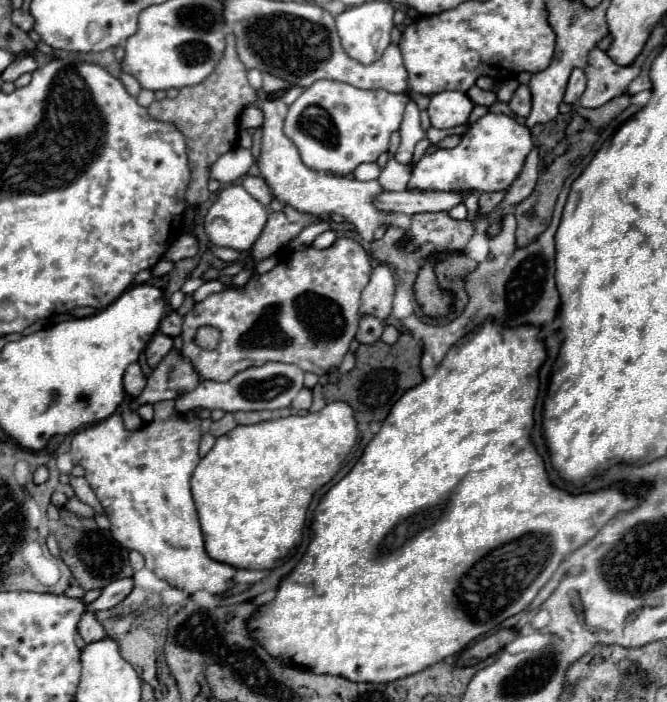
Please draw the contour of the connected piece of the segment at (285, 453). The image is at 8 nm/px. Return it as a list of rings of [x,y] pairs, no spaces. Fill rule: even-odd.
[[[330,402],[320,412],[306,416],[292,414],[288,418],[268,420],[262,424],[238,426],[226,436],[220,436],[214,448],[196,466],[190,486],[202,524],[204,544],[210,558],[248,570],[272,570],[274,562],[290,556],[302,542],[308,506],[324,484],[340,470],[344,458],[358,438],[354,410],[346,402]]]

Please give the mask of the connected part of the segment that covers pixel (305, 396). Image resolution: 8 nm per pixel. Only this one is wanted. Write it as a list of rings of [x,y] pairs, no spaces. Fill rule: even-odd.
[[[304,388],[294,400],[292,400],[292,408],[296,410],[308,410],[312,404],[312,392],[308,388]]]

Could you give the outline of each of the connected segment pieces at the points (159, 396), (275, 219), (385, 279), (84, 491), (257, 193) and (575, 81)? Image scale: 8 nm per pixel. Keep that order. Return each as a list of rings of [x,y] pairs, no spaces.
[[[176,350],[166,354],[166,360],[158,364],[158,368],[150,374],[146,388],[138,398],[134,398],[140,406],[142,404],[158,404],[162,400],[174,400],[182,392],[190,392],[200,384],[198,374],[192,370],[190,362],[184,360]]]
[[[284,206],[284,210],[280,212],[270,212],[262,234],[250,248],[250,256],[254,258],[254,262],[262,262],[274,256],[282,246],[286,246],[294,236],[298,236],[302,228],[314,222],[318,222],[316,216],[300,214],[290,206]]]
[[[380,264],[374,268],[368,286],[362,290],[360,316],[374,316],[386,320],[394,300],[394,276],[388,266]]]
[[[70,476],[70,484],[72,484],[74,492],[76,492],[76,498],[80,498],[84,504],[92,506],[96,514],[106,514],[106,512],[104,512],[104,508],[102,508],[102,504],[100,504],[100,500],[94,496],[92,488],[86,484],[86,480],[84,480],[84,478]]]
[[[246,176],[242,186],[246,188],[246,192],[250,192],[250,196],[254,196],[264,206],[270,204],[270,200],[272,200],[270,198],[270,188],[268,188],[268,184],[260,176]]]
[[[576,68],[568,80],[568,88],[566,88],[566,96],[564,96],[564,102],[568,104],[576,104],[580,100],[580,96],[584,94],[586,90],[586,76],[584,76],[584,70]]]

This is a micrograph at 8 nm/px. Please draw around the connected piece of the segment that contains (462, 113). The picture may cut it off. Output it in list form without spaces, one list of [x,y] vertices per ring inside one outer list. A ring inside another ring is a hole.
[[[446,90],[438,92],[430,98],[428,116],[434,128],[454,128],[464,126],[474,110],[472,100],[464,92]]]

